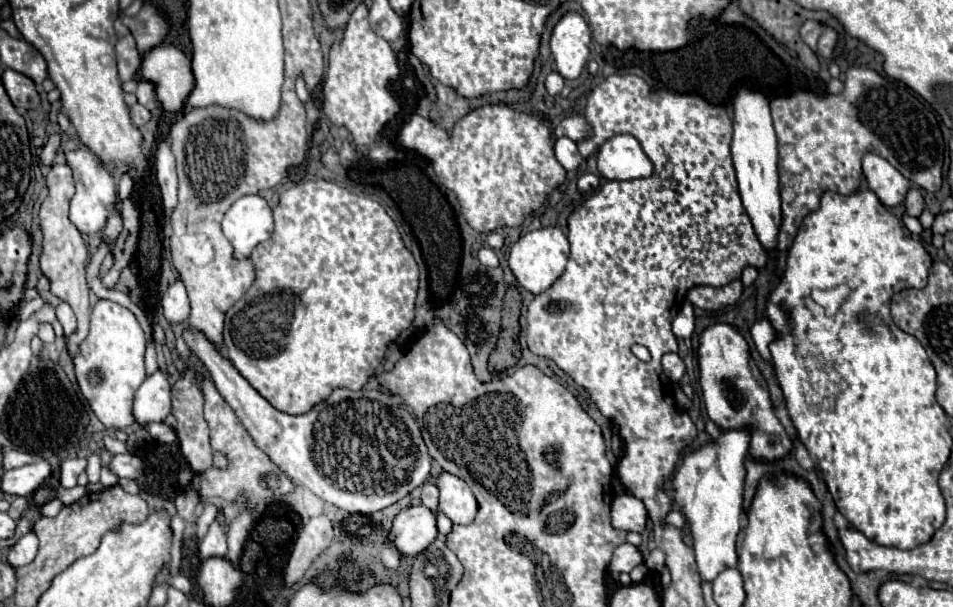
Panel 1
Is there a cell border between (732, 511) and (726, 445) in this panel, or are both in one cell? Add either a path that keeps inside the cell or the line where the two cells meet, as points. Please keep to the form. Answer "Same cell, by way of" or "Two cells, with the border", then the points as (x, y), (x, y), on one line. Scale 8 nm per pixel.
Same cell, by way of (730, 510), (730, 488)

